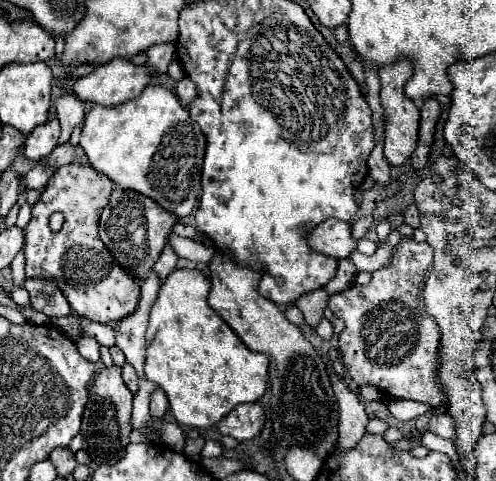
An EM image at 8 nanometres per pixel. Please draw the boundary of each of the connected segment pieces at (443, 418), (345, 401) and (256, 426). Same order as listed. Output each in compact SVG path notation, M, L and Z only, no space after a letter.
M440 413L430 417L428 429L432 433L436 433L438 437L446 437L446 439L454 439L454 419L450 419L448 413Z
M334 371L330 373L330 379L332 379L336 399L340 403L340 437L338 437L338 443L346 451L346 449L354 447L358 443L358 439L366 433L368 417L366 417L364 405L346 387L344 379L338 377Z
M252 403L252 405L238 405L230 415L226 415L226 419L218 423L218 429L222 435L230 435L238 441L248 441L260 435L264 423L266 423L266 415L262 405Z

